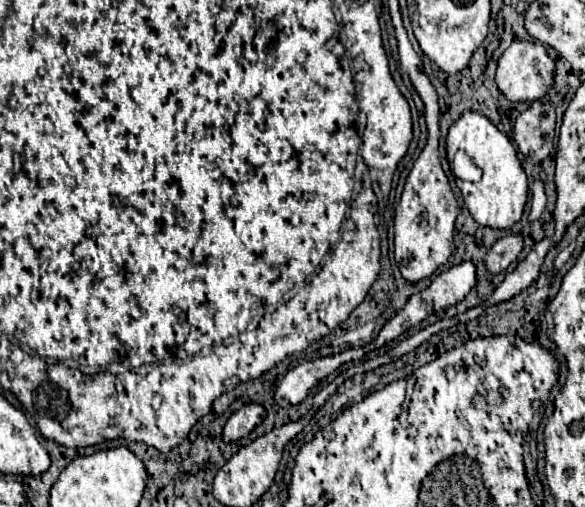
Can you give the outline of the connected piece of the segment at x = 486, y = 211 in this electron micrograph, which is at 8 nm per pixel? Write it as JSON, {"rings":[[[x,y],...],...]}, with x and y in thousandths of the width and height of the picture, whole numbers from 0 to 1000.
{"rings":[[[795,217],[768,252],[764,264],[764,312],[774,320],[781,296],[795,296],[802,316],[826,339],[819,359],[791,359],[778,355],[781,371],[791,383],[795,406],[802,410],[812,438],[836,450],[874,450],[894,422],[894,406],[901,398],[901,347],[884,312],[884,300],[874,276],[850,256],[829,229]]]}

